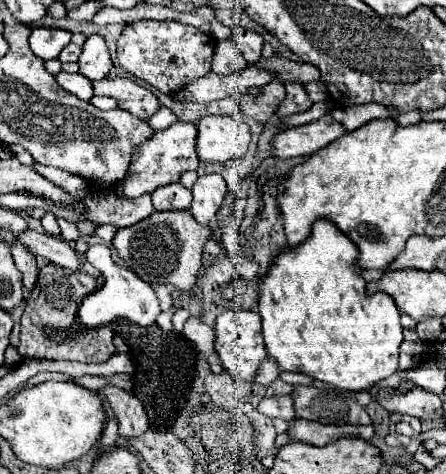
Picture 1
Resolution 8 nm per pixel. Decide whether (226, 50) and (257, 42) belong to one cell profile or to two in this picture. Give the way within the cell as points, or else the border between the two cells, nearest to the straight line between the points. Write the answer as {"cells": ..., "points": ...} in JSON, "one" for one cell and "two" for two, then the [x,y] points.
{"cells":"two","points":[[230,38],[237,44],[237,47],[239,48],[239,51],[241,51],[241,55],[243,55],[243,57],[246,59],[248,66]]}

